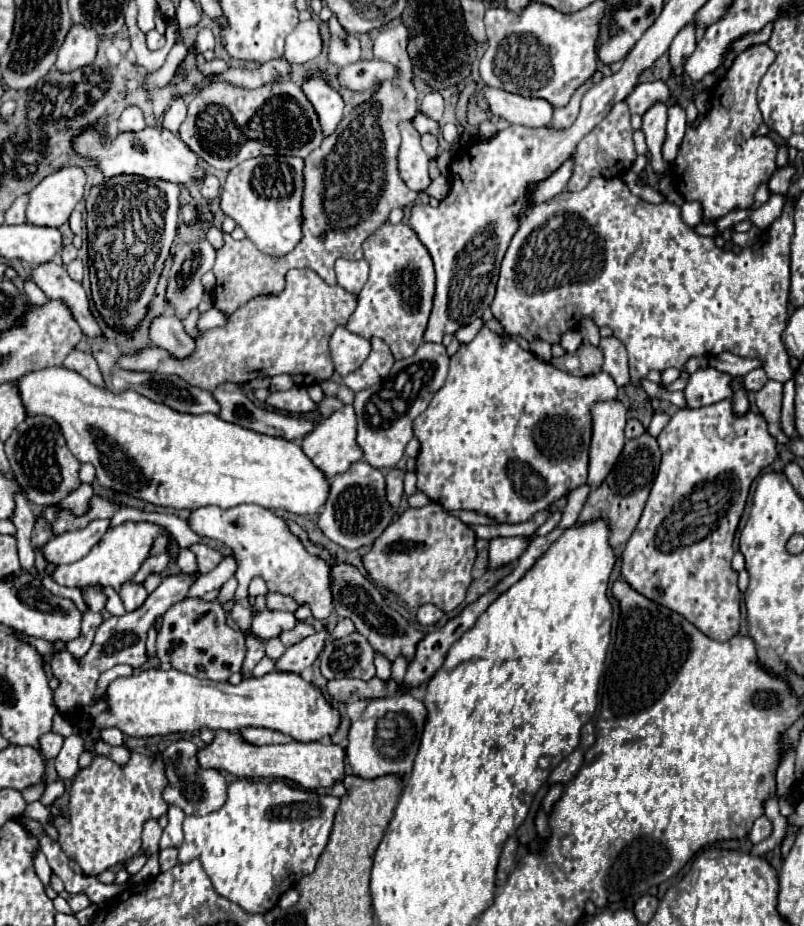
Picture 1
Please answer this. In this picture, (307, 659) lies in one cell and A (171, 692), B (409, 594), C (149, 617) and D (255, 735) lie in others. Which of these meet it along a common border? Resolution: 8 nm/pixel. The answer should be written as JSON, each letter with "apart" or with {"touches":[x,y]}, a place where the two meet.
{"A":{"touches":[288,671]},"B":"apart","C":"apart","D":"apart"}

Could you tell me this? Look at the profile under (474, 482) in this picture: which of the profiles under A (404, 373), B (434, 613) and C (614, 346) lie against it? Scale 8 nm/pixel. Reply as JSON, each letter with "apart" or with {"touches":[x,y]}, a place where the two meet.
{"A":{"touches":[431,398]},"B":"apart","C":{"touches":[611,377]}}

